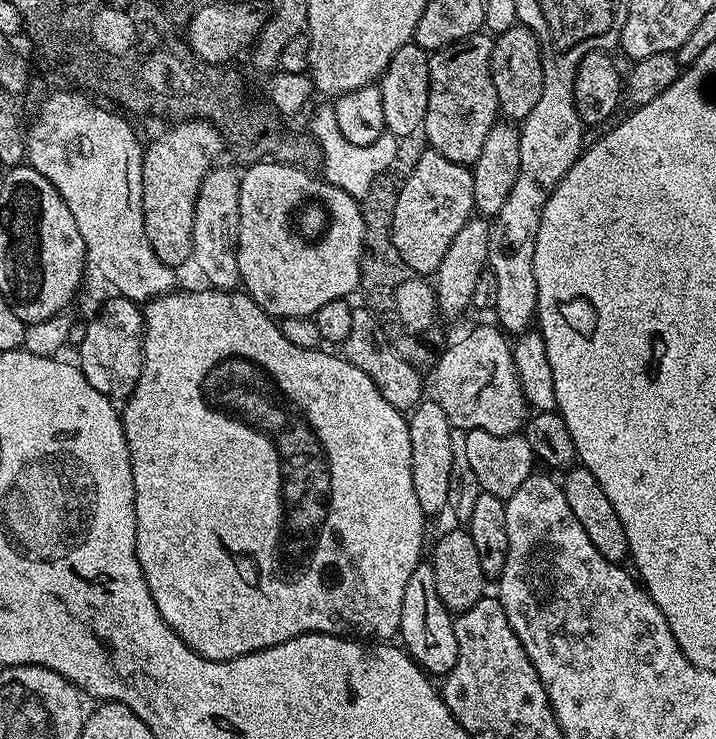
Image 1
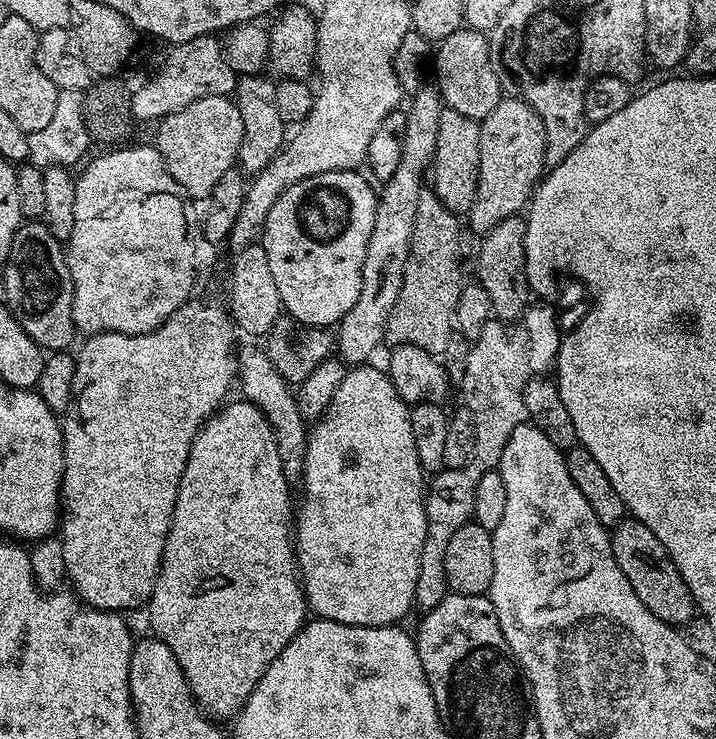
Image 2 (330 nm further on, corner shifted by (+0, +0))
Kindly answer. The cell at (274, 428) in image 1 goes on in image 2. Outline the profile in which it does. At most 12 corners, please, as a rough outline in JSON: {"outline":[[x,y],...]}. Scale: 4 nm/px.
{"outline":[[387,371],[311,425],[294,543],[321,620],[416,603],[426,473]]}

